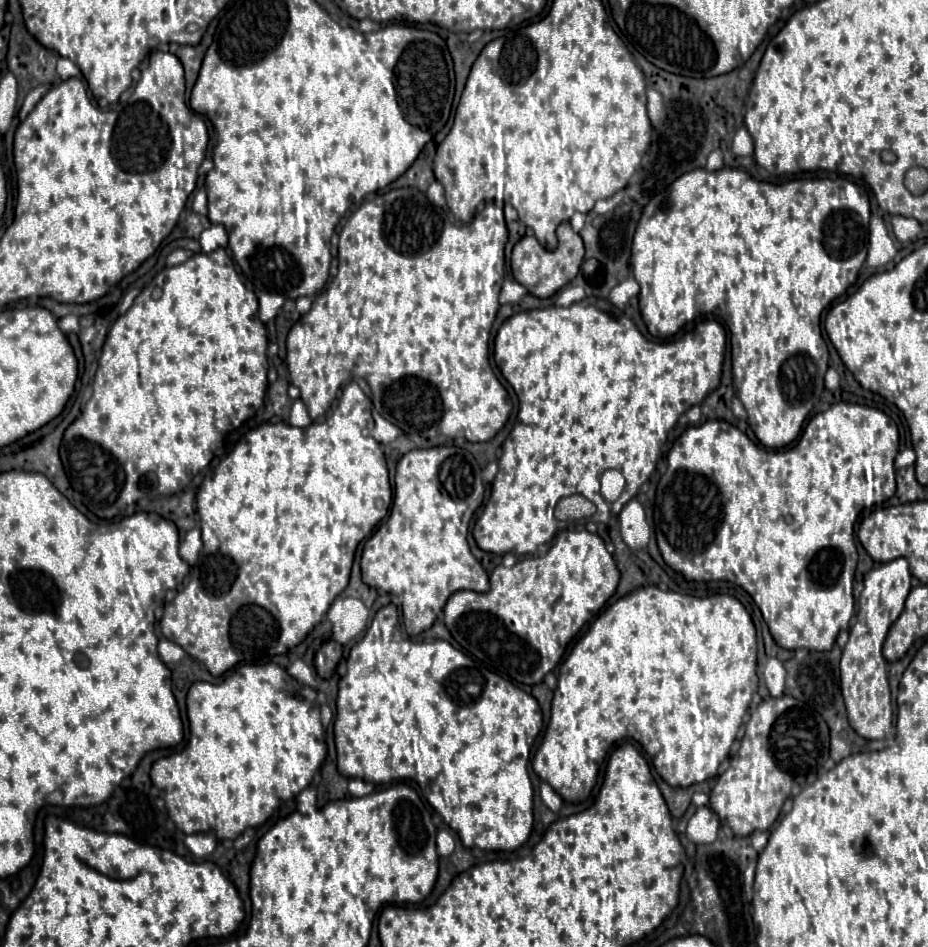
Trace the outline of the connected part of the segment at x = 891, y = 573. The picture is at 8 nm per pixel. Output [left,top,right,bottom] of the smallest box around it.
[840,557,912,739]

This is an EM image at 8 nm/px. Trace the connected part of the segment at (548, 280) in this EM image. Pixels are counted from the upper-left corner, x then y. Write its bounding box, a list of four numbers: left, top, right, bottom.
[510,221,584,297]

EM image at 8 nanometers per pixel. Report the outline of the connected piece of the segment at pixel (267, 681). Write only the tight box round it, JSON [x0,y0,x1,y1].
[150,663,326,839]

